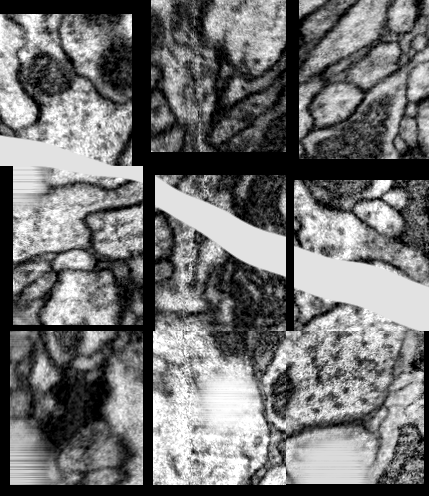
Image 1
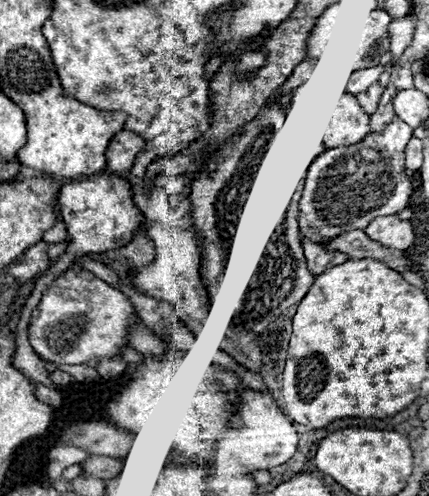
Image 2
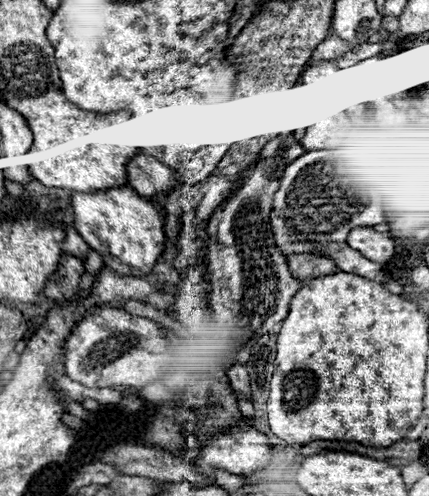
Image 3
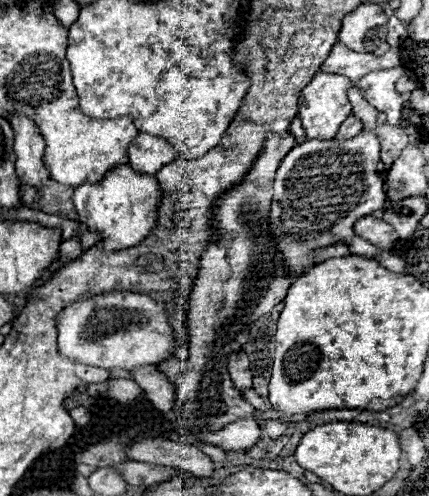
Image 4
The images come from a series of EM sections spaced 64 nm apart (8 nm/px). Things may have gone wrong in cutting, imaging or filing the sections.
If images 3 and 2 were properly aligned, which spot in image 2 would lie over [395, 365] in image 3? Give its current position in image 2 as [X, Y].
[400, 339]

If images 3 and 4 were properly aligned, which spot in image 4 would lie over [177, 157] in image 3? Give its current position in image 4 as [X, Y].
[170, 134]

